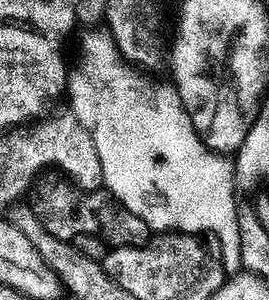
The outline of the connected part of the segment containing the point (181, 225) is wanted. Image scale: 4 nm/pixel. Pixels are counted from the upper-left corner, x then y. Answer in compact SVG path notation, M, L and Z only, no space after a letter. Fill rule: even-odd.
M93 28L82 36L77 67L73 71L70 69L67 74L67 99L69 98L70 106L68 109L79 120L79 124L83 124L95 144L95 152L99 152L104 189L109 189L116 201L143 219L150 231L194 236L214 234L221 245L219 261L222 267L229 272L240 271L242 264L237 223L239 199L233 191L234 163L224 155L214 154L201 143L201 138L191 124L191 116L185 111L176 89L163 90L148 86L119 52L119 48L113 43L113 35L108 32L100 34L101 32L100 29Z

